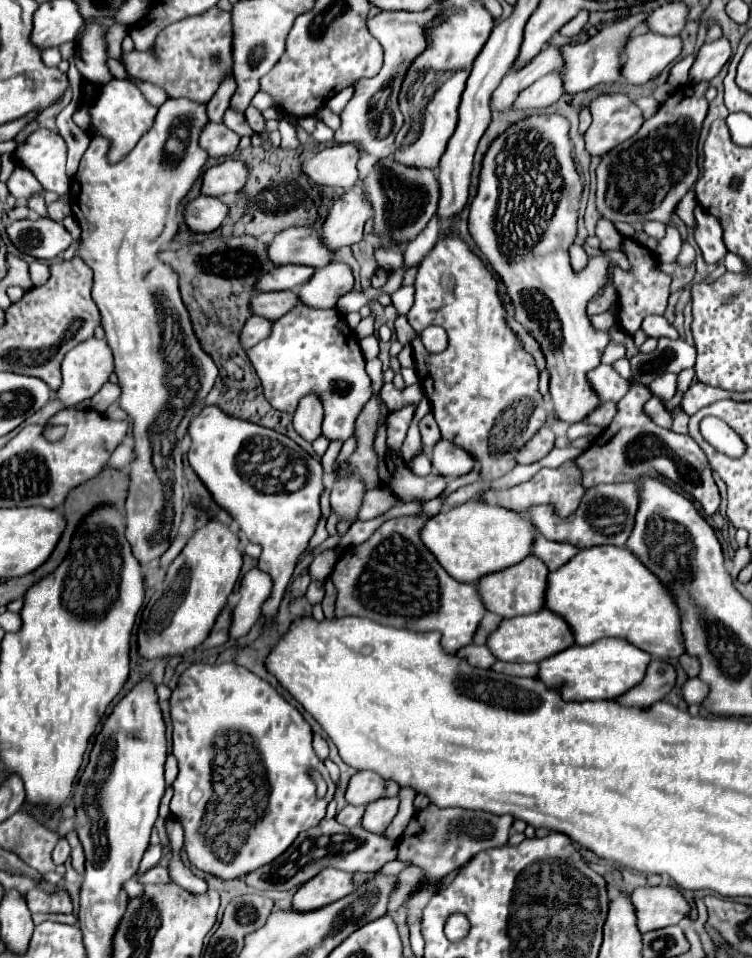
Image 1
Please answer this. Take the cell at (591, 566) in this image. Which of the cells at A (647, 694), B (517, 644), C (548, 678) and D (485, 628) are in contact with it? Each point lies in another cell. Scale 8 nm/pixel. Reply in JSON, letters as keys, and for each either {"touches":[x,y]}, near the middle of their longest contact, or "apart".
{"A":{"touches":[661,659]},"B":{"touches":[564,621]},"C":{"touches":[619,638]},"D":"apart"}

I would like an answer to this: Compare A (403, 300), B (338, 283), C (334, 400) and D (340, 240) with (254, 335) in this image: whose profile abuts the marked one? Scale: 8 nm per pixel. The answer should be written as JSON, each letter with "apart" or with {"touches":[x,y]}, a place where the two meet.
{"A":"apart","B":"apart","C":{"touches":[263,339]},"D":"apart"}

